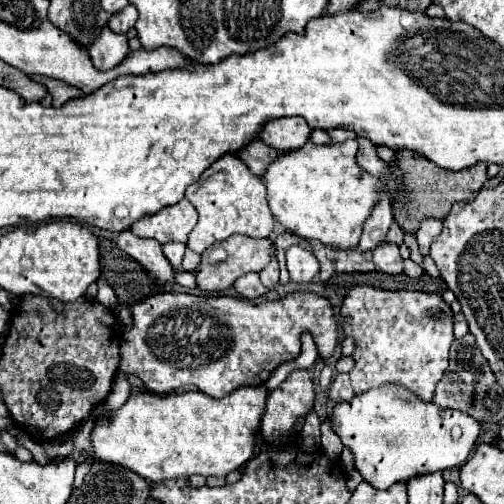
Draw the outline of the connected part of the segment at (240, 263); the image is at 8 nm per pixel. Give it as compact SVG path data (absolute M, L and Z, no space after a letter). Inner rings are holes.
M230 236L230 240L222 240L222 242L214 244L214 248L210 248L202 254L202 262L196 272L196 282L198 282L198 288L202 288L202 290L230 288L240 276L244 276L248 272L260 272L266 264L270 264L270 260L274 258L274 252L276 252L274 244L268 238L248 238L248 236ZM214 248L222 248L226 252L226 258L220 262L212 262Z

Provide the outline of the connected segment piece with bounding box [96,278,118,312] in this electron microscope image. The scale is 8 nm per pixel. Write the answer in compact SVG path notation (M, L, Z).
M98 280L98 286L100 286L100 290L98 290L98 296L96 296L96 300L100 302L100 304L104 304L106 308L110 308L112 312L114 310L118 310L118 302L116 302L116 296L114 296L114 290L106 284L106 280Z

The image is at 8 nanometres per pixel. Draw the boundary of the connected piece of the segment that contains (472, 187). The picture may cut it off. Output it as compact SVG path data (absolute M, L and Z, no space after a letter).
M398 150L394 156L394 166L400 170L400 190L398 198L392 204L392 214L400 228L404 228L406 232L416 232L418 224L424 218L446 218L454 202L472 200L488 178L484 162L476 162L470 168L452 172L436 166L434 162L422 158L418 152L412 150Z

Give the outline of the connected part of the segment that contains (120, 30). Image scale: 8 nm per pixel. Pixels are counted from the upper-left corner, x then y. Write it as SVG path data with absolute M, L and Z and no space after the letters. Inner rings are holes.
M126 6L122 12L118 12L118 14L114 14L114 16L110 18L108 28L110 28L110 30L114 30L116 34L126 34L128 30L132 30L132 28L134 28L136 18L138 18L136 8L134 8L134 6Z

